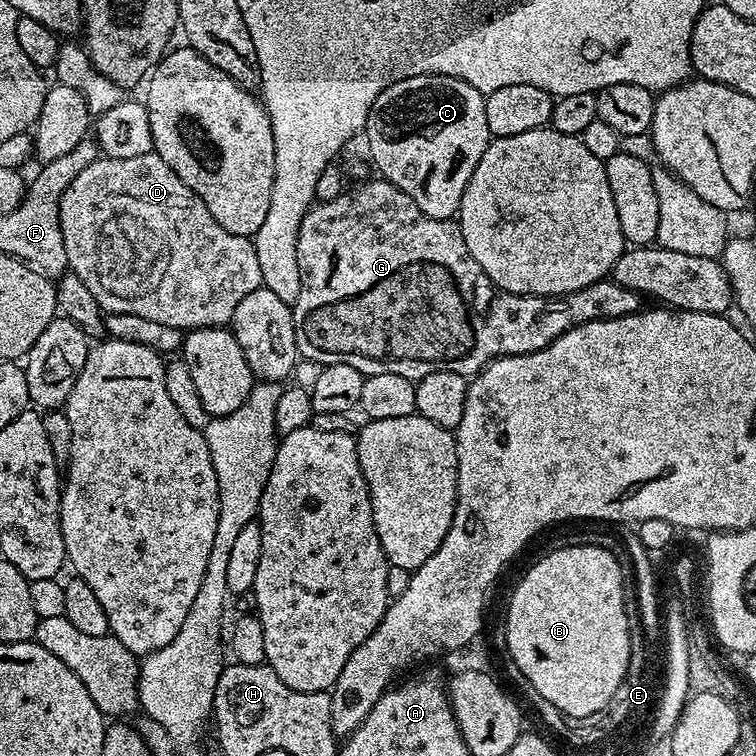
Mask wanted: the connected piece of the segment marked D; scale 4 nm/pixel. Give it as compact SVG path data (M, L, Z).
M155 151L150 154L138 154L138 158L98 158L66 186L66 190L60 196L60 225L62 226L62 242L66 242L66 258L70 271L82 278L90 289L90 294L99 302L105 313L111 314L138 314L142 318L151 318L154 322L162 322L162 326L174 326L181 330L193 328L222 328L231 325L234 309L238 302L246 298L254 290L263 285L262 266L258 266L258 250L255 243L249 237L230 234L226 226L218 226L214 214L206 210L206 202L162 162L162 158L156 155Z

